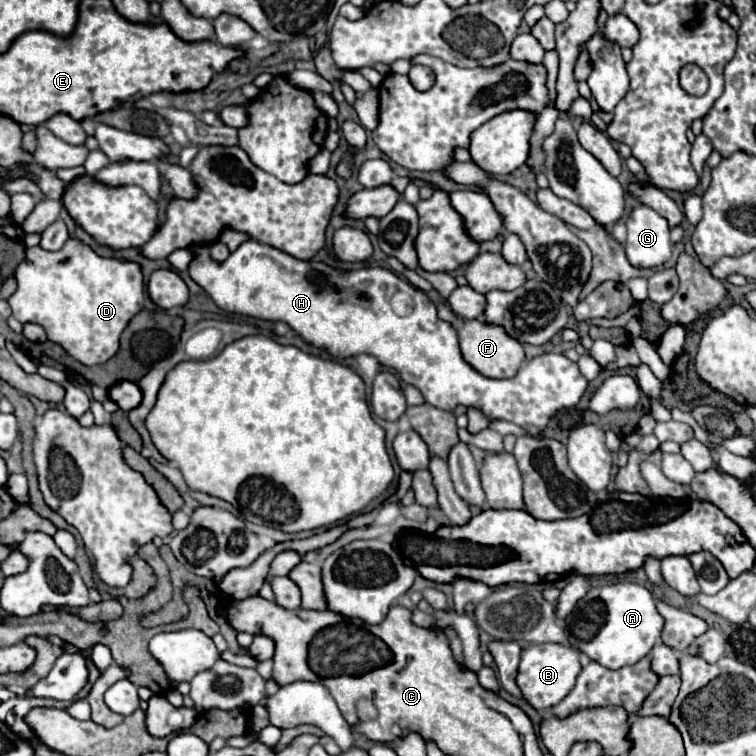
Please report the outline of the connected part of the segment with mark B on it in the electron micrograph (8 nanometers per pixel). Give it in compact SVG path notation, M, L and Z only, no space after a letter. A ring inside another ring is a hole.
M531 644L521 654L521 664L517 670L517 686L521 690L523 700L527 700L537 712L553 708L559 704L569 690L575 686L575 678L581 672L579 652L561 644Z

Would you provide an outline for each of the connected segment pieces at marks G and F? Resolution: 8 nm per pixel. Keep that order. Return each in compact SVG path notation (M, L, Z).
M637 206L627 218L627 260L635 268L659 268L671 258L669 226L653 208Z
M467 320L463 324L463 328L459 330L459 346L467 364L471 364L479 374L487 378L511 378L525 362L523 346L515 338L507 336L503 328L481 320Z

